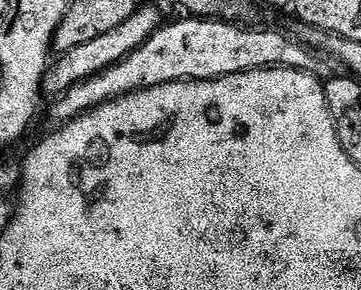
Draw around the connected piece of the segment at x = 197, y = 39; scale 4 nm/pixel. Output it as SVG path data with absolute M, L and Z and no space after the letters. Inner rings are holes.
M184 18L173 24L161 23L160 27L126 58L76 84L55 101L52 116L56 122L76 120L91 108L116 100L131 92L141 92L179 80L217 80L230 74L253 72L259 68L293 68L299 72L315 73L321 57L307 44L275 32L272 28L241 26L215 18Z

